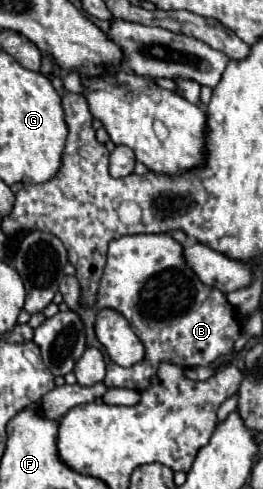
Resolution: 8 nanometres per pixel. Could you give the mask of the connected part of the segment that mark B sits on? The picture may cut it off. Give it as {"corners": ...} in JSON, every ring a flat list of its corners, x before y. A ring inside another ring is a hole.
{"corners":[[133,234,111,240,99,286,99,300,93,306,81,306,81,286,75,276,65,276,59,282,59,292,63,294,67,306,81,316,87,330,87,346,97,346,103,350,93,329,95,314,101,308,115,308,123,312,123,316,131,322,135,334,145,344,145,360,133,364,131,368,117,366,105,354,107,376,103,382,109,388,117,386,145,390,157,372,159,362,175,362,185,368,215,364,221,356,233,352,233,344,241,334,239,314,235,316,235,310,223,292,205,286,195,276,183,258,183,246,173,240,171,234]]}

